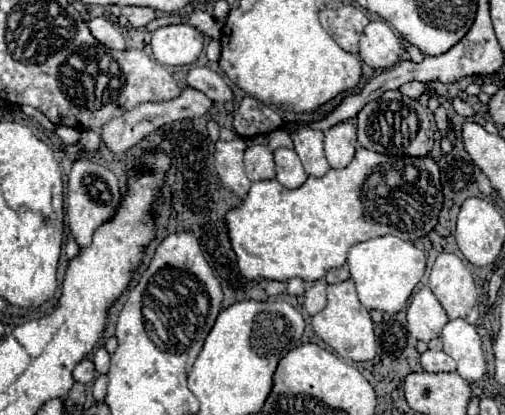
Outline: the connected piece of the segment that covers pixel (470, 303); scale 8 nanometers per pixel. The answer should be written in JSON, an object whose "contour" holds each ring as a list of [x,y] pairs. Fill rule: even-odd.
{"contour":[[[438,254],[430,272],[428,286],[444,306],[450,320],[462,318],[470,324],[476,324],[480,310],[474,278],[456,254]]]}

